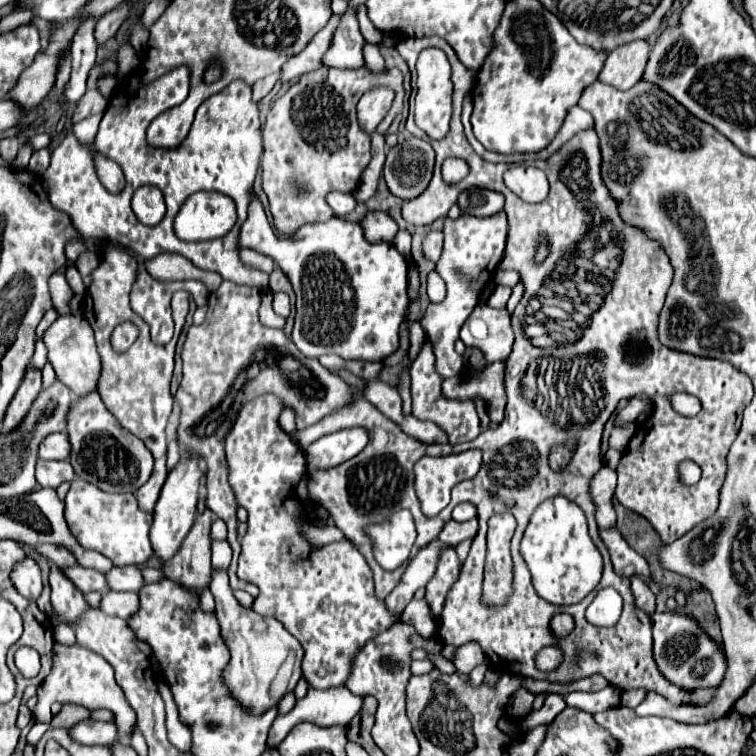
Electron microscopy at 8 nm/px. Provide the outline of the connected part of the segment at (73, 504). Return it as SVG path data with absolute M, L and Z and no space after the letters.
M77 479L65 499L65 521L81 547L99 551L114 565L143 565L153 555L149 541L153 513L141 511L133 493L105 493L95 485Z

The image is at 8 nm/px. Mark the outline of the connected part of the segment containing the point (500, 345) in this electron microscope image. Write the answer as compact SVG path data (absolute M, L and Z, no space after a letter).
M481 301L465 321L461 341L467 347L479 349L491 363L507 359L513 345L513 329L507 309L491 309Z

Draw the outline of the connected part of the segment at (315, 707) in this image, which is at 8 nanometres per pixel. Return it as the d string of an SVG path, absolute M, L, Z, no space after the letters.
M341 687L341 689L325 689L325 691L319 691L319 689L309 689L309 693L297 701L297 705L285 713L285 715L277 715L271 729L269 729L269 737L267 737L267 745L269 747L279 747L279 743L287 737L287 733L297 725L297 723L303 723L303 721L313 721L315 725L319 727L331 727L331 725L349 725L349 721L359 713L359 709L363 707L363 697L357 697L353 695L347 687Z

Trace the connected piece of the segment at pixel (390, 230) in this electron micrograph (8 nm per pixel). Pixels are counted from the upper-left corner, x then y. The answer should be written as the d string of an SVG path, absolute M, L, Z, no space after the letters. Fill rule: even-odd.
M371 211L359 223L365 229L365 237L369 237L369 241L389 241L391 243L399 231L397 223L385 211Z

